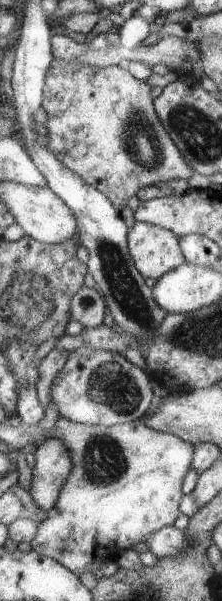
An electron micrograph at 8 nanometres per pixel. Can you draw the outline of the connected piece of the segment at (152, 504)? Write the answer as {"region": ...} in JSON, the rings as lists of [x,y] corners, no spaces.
{"region":[[[59,415],[53,427],[57,438],[71,449],[76,465],[58,502],[46,513],[46,520],[39,523],[38,536],[28,548],[57,560],[79,576],[86,571],[99,570],[98,567],[106,560],[118,561],[124,547],[147,541],[150,535],[161,528],[174,526],[181,518],[180,503],[185,496],[182,483],[193,467],[194,444],[176,435],[154,430],[140,420],[127,425],[96,426],[70,422]]]}

